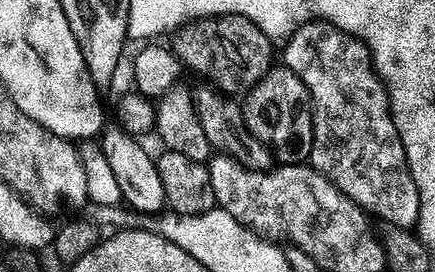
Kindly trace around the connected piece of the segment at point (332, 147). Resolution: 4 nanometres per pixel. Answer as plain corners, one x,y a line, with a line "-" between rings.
308,20
306,24
299,25
287,37
282,48
282,63
293,70
301,82
305,82
311,95
315,137
311,147
310,167
336,184
353,203
361,205
364,212
375,218
380,216
387,226
414,229
419,223
419,191
411,177
403,143
391,117
389,89
375,71
372,49
348,32
334,28
326,20

